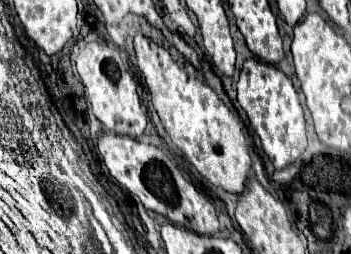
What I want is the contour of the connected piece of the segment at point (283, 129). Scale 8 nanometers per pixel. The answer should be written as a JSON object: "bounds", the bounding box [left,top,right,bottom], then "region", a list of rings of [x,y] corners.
{"bounds":[237,58,307,168],"region":[[[257,58],[245,60],[237,82],[237,102],[247,112],[249,124],[261,138],[261,146],[275,168],[285,168],[303,154],[307,148],[303,108],[293,82],[279,68],[269,66]]]}

